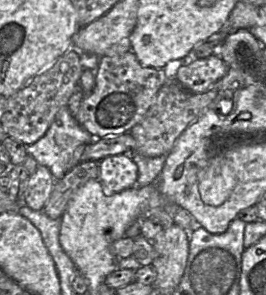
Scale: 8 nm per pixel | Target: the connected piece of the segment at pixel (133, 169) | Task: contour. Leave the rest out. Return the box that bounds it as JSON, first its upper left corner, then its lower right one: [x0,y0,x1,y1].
[98,154,138,192]

